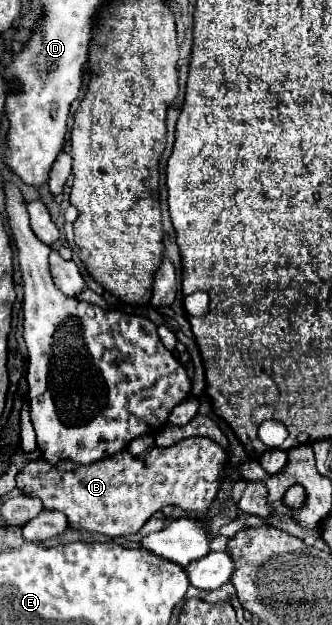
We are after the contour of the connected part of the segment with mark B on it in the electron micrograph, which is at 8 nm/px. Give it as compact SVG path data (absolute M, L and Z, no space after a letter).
M187 438L171 448L153 448L149 456L133 458L127 450L117 452L117 456L109 456L105 460L93 462L89 466L73 464L69 460L51 466L47 460L39 458L29 462L23 472L17 474L17 488L27 496L41 498L43 506L47 510L61 510L69 518L69 528L73 530L87 530L87 532L99 532L109 538L135 534L141 530L141 526L159 510L165 506L181 508L183 512L205 512L211 502L215 500L221 482L223 482L223 470L225 470L225 450L215 444L209 438Z

